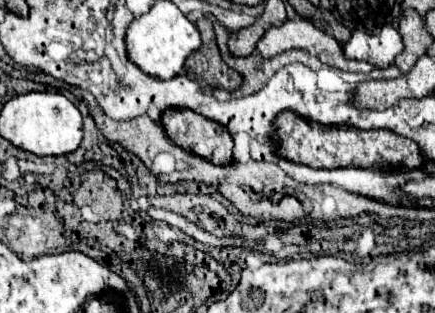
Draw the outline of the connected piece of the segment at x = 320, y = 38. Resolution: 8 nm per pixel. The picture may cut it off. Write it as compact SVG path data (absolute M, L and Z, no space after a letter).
M303 17L287 19L283 25L271 27L271 29L263 35L263 39L257 43L257 51L259 51L265 59L271 59L271 57L275 57L275 55L279 55L279 53L283 53L283 51L289 51L289 49L307 49L307 51L311 51L311 55L319 57L325 65L339 67L339 69L343 69L343 71L363 71L363 73L373 71L373 65L367 63L367 61L347 59L347 57L343 55L343 49L341 49L341 45L337 43L335 37L331 37L331 35L327 35L325 31L317 29L311 21L307 21L307 19L303 19Z

